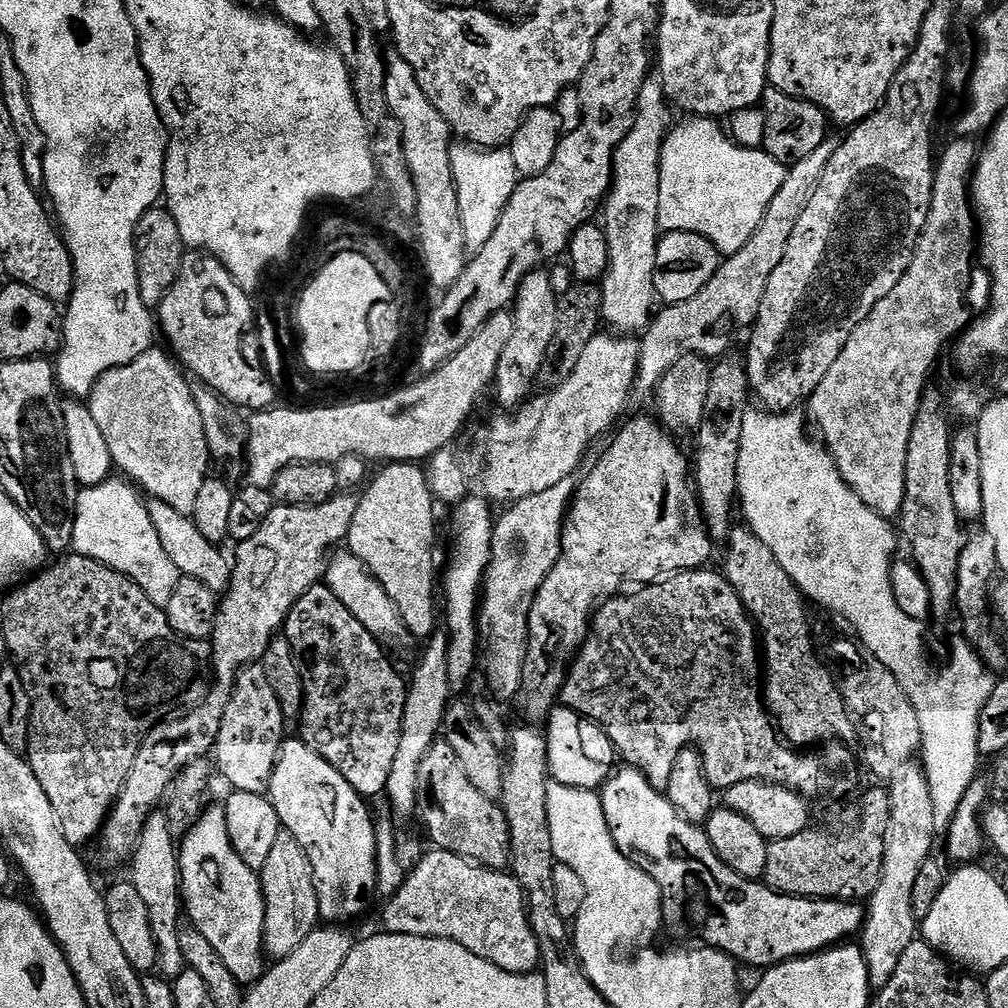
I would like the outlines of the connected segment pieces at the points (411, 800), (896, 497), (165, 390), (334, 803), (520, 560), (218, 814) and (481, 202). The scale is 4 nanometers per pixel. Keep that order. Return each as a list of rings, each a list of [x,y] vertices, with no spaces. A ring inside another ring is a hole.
[[[437,630],[428,637],[423,645],[424,653],[412,672],[412,680],[407,681],[406,710],[402,718],[402,738],[398,742],[398,754],[394,754],[392,769],[388,775],[386,800],[400,816],[408,816],[417,811],[416,795],[418,794],[418,762],[422,754],[436,743],[444,726],[444,711],[450,703],[448,688],[448,634]],[[425,647],[425,648],[424,648]]]
[[[972,138],[953,141],[935,161],[930,214],[902,282],[898,282],[898,286],[894,286],[894,290],[890,290],[890,294],[870,310],[858,330],[850,334],[850,342],[842,346],[842,354],[838,354],[826,378],[818,382],[806,401],[807,419],[813,429],[816,427],[820,431],[819,439],[835,458],[836,469],[844,481],[854,489],[858,498],[862,498],[862,502],[866,502],[866,506],[885,518],[899,517],[902,510],[906,494],[906,450],[910,446],[910,430],[914,430],[914,418],[926,387],[924,379],[935,366],[944,343],[948,339],[951,341],[966,324],[964,299],[972,284],[972,256],[974,260],[978,252],[978,217],[970,199],[970,181],[976,167],[978,144]]]
[[[147,352],[126,366],[118,366],[102,374],[102,378],[96,380],[86,403],[94,414],[94,422],[98,422],[98,430],[102,430],[102,438],[106,438],[106,446],[110,446],[113,465],[119,471],[121,468],[125,472],[123,475],[137,489],[145,488],[151,499],[161,500],[174,506],[174,510],[190,514],[194,510],[194,498],[198,498],[198,489],[210,476],[210,453],[206,430],[202,426],[202,414],[198,414],[198,406],[194,402],[193,385],[184,381],[185,373],[173,363],[169,353],[164,352]]]
[[[299,738],[285,739],[280,745],[280,753],[272,771],[272,780],[268,783],[266,793],[271,800],[274,810],[278,814],[281,825],[296,839],[298,846],[304,848],[308,862],[312,867],[312,881],[314,894],[319,910],[319,919],[328,926],[340,926],[344,920],[352,920],[364,912],[371,896],[377,895],[376,891],[376,824],[372,820],[372,812],[367,808],[365,797],[360,796],[310,746],[306,746]]]
[[[575,475],[567,476],[558,483],[558,486],[553,486],[550,490],[545,490],[540,494],[532,494],[529,497],[524,497],[520,501],[513,503],[507,510],[509,512],[499,513],[498,519],[492,525],[492,553],[490,554],[490,562],[488,568],[484,571],[484,586],[482,589],[482,599],[480,601],[480,634],[482,637],[483,647],[486,649],[486,660],[488,656],[488,680],[492,683],[491,695],[497,701],[508,700],[515,701],[518,690],[522,684],[522,666],[526,662],[526,646],[528,645],[528,623],[530,622],[530,606],[534,606],[534,598],[538,594],[538,590],[542,586],[542,582],[546,582],[546,574],[550,574],[550,570],[554,570],[554,562],[558,562],[560,551],[562,550],[562,530],[564,529],[564,519],[568,516],[568,508],[572,505],[572,497],[576,494],[576,485],[578,483]]]
[[[205,807],[197,815],[194,823],[184,833],[178,844],[177,860],[180,864],[181,903],[185,913],[200,912],[198,927],[206,942],[218,950],[218,958],[226,962],[230,974],[242,986],[251,986],[266,971],[266,953],[264,950],[264,891],[260,888],[257,869],[246,866],[230,842],[223,807]]]
[[[456,142],[452,145],[450,166],[458,190],[458,210],[462,210],[466,246],[469,253],[475,254],[482,250],[482,246],[486,246],[486,242],[490,242],[490,234],[494,234],[494,226],[498,226],[498,218],[504,209],[506,189],[509,187],[508,172],[514,169],[514,158],[511,151],[504,148],[485,150],[467,142]]]

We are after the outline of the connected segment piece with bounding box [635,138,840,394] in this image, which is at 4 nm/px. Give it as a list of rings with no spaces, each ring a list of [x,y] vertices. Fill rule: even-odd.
[[[839,139],[824,140],[818,150],[813,150],[808,157],[802,158],[802,162],[791,165],[782,186],[778,186],[778,194],[774,194],[770,206],[766,206],[766,214],[750,242],[746,242],[742,250],[727,257],[714,278],[710,278],[710,282],[706,282],[706,286],[702,286],[702,290],[698,290],[694,298],[661,307],[661,312],[659,309],[653,315],[639,341],[640,364],[637,366],[635,384],[637,393],[655,393],[660,379],[683,355],[723,357],[727,353],[724,351],[731,346],[736,331],[739,328],[751,329],[762,306],[762,294],[766,294],[766,282],[770,282],[770,274],[774,274],[778,262],[782,262],[782,254],[786,254],[790,234],[794,234],[794,226],[798,226],[798,218],[802,218],[802,210],[806,210],[806,202],[810,202],[814,194],[822,178],[822,170],[826,170],[839,145]]]

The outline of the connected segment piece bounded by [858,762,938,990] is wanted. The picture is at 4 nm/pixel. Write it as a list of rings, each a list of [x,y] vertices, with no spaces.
[[[919,763],[902,766],[892,775],[887,789],[890,826],[886,826],[882,872],[878,886],[867,897],[864,926],[858,936],[858,947],[866,958],[868,983],[876,990],[884,988],[886,982],[894,978],[894,970],[898,970],[898,961],[906,946],[917,939],[918,921],[910,897],[914,894],[914,881],[918,878],[918,870],[922,870],[922,862],[933,855],[932,839],[938,836],[934,826],[934,802],[930,802],[930,786]]]

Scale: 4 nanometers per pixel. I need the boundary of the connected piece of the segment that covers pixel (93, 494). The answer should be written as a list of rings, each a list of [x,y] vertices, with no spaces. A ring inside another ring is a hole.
[[[109,478],[96,487],[83,487],[76,495],[74,534],[72,535],[73,551],[79,556],[90,557],[110,566],[115,572],[130,577],[155,605],[167,607],[173,590],[180,579],[177,567],[167,557],[161,539],[154,524],[150,521],[147,505],[140,500],[137,489],[125,479]]]

